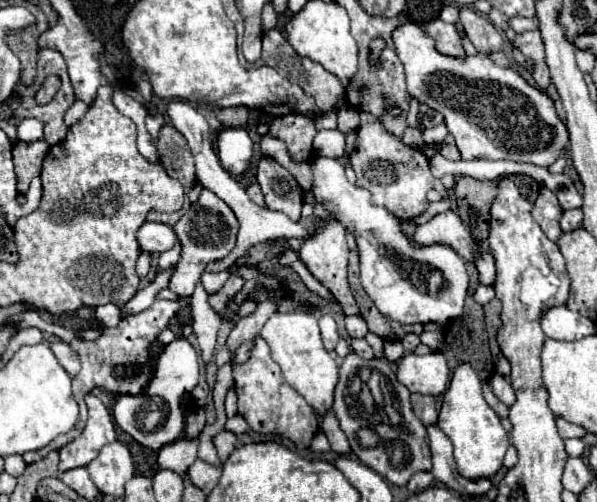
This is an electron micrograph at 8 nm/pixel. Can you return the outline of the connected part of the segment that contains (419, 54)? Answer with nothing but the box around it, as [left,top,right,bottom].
[393,23,569,167]

